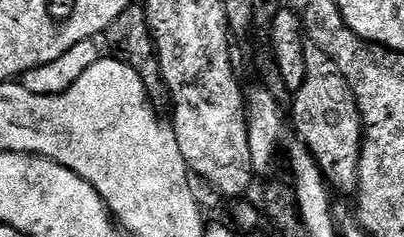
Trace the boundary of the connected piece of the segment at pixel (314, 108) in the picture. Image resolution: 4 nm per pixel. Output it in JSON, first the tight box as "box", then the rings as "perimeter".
{"box":[289,42,364,185],"perimeter":[[[310,42],[305,46],[305,82],[301,82],[292,100],[295,101],[291,104],[291,112],[289,108],[289,120],[293,125],[294,135],[296,132],[299,135],[296,137],[310,150],[324,177],[332,185],[333,183],[354,185],[359,179],[359,149],[364,141],[363,119],[359,117],[359,107],[351,87],[347,85],[347,79],[341,74],[337,62],[333,62],[333,58],[329,58],[329,54],[321,50],[321,46]]]}

